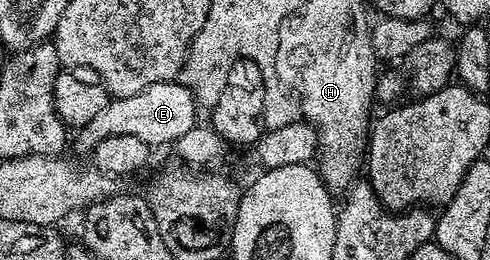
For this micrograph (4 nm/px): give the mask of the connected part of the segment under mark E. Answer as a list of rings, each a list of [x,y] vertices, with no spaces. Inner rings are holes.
[[[174,80],[156,82],[156,86],[144,86],[140,94],[111,99],[110,104],[104,110],[100,110],[96,118],[92,118],[92,122],[77,129],[79,150],[86,154],[93,153],[99,142],[116,134],[132,134],[151,146],[173,145],[184,134],[188,134],[188,130],[196,126],[194,96],[184,85],[178,83]]]

